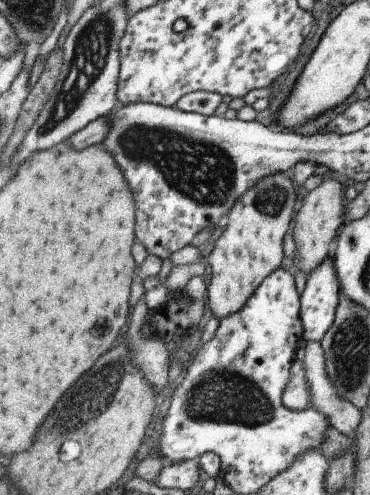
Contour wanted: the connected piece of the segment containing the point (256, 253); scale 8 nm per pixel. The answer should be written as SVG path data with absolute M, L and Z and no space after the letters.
M274 174L260 178L238 201L234 202L220 225L224 231L213 244L207 258L211 276L206 282L206 304L214 318L222 318L244 307L261 281L280 268L282 240L295 210L295 188L288 175Z

